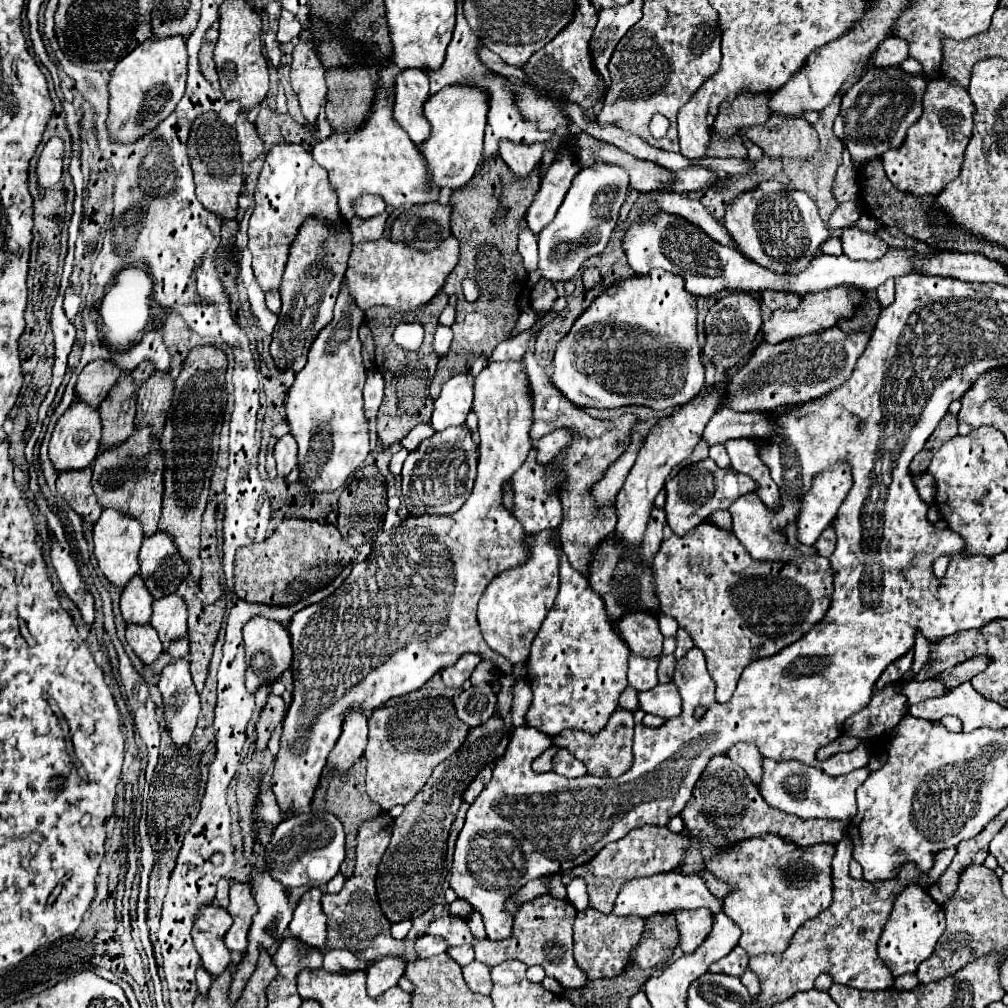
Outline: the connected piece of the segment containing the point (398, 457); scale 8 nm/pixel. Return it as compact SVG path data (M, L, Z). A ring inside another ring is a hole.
M401 448L401 450L397 450L395 454L393 454L393 458L391 458L391 464L389 464L389 470L395 474L395 476L399 476L399 472L401 472L401 466L403 466L403 462L405 462L405 458L407 458L407 450L405 448Z

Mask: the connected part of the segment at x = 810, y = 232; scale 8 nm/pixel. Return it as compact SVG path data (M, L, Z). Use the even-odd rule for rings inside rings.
M775 180L761 182L757 188L739 194L725 208L723 224L745 258L775 272L803 270L805 262L801 260L813 258L817 248L829 238L815 200L809 198L807 192L793 190Z

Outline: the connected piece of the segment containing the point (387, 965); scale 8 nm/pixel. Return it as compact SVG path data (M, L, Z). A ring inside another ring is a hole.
M385 956L377 962L373 962L369 968L366 969L367 993L371 998L376 998L383 994L385 990L397 986L399 978L403 976L405 972L405 966L407 966L407 958L405 956Z

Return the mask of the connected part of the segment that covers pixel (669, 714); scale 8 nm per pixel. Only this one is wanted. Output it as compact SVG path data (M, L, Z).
M659 684L655 690L639 692L637 694L639 708L647 714L655 714L661 718L673 718L681 714L681 694L677 686L671 684Z

